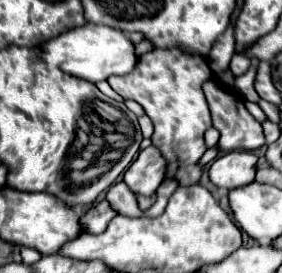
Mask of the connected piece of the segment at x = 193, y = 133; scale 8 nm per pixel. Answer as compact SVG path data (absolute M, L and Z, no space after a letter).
M176 46L176 48L154 48L152 52L146 52L146 54L140 56L136 68L130 74L108 78L108 84L122 98L136 100L144 108L144 112L150 116L150 120L154 124L152 144L162 152L162 156L166 158L166 164L168 164L164 180L176 180L178 186L194 186L194 184L200 184L200 178L202 178L204 166L198 164L198 162L204 156L204 152L208 150L206 144L204 144L204 132L212 126L208 104L206 104L206 98L204 98L204 92L202 92L202 84L210 76L212 76L212 72L210 72L204 56L188 54L188 52L184 52L182 48Z

